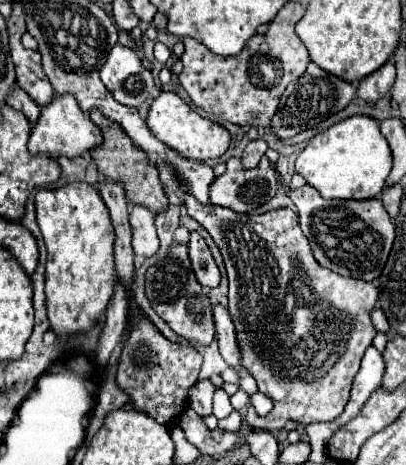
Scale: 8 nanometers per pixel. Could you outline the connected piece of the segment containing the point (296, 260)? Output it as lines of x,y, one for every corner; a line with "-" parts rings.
185,195
185,205
189,215
209,231
225,259
229,275
229,315
237,331
241,367
255,377
259,391
273,401
271,413
261,419
261,429
279,431
291,419
309,425
331,421
341,415
359,371
363,351
373,343
375,327
369,313
375,307
377,289
367,281
341,277
319,267
311,255
307,237
299,227
297,213
289,207
247,217
215,205
203,207
195,203
191,195

